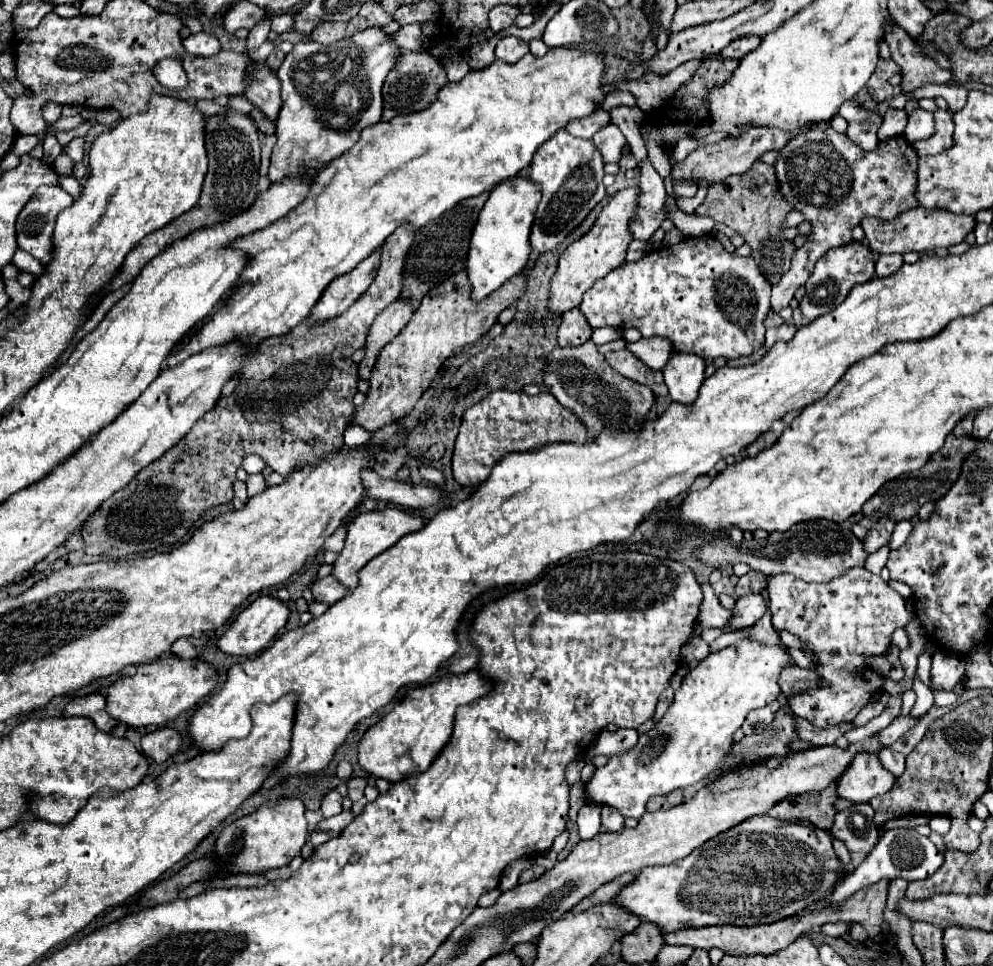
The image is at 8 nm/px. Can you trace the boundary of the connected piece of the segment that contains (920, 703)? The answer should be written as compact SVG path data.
M917 677L914 678L914 692L916 693L916 701L910 712L912 717L919 717L926 713L934 704L933 692L929 687L926 687Z

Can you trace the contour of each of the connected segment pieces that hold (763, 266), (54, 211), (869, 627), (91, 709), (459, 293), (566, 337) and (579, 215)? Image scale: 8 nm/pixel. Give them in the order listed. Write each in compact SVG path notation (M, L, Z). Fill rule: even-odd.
M756 161L750 171L734 177L736 187L728 187L728 183L718 183L708 187L708 195L700 207L696 207L696 215L712 217L718 223L726 223L736 233L740 233L746 243L752 247L752 257L758 263L762 275L766 275L768 283L774 285L778 279L790 269L790 259L794 255L794 245L786 237L782 237L782 221L790 209L790 205L776 195L776 175L774 167Z
M38 187L16 221L18 247L36 257L42 265L52 261L52 233L56 215L74 199L62 187Z
M850 569L828 583L806 583L790 573L782 573L768 581L768 591L774 627L808 641L810 651L806 655L820 663L816 673L824 677L822 687L816 691L790 697L792 711L816 727L852 721L882 689L882 677L866 669L866 655L886 653L892 643L892 633L912 619L902 595L884 583L880 575L870 575L866 569Z
M90 693L84 697L76 697L68 703L68 707L64 709L66 717L74 717L74 715L82 715L88 717L96 723L96 727L100 731L112 731L118 721L110 719L108 711L106 711L106 697L100 693Z
M460 271L458 275L452 275L450 279L434 287L434 291L430 291L422 299L420 307L414 311L412 319L400 331L400 335L396 335L396 339L380 351L370 377L366 401L350 417L348 423L360 425L366 431L376 431L408 415L420 395L432 385L440 367L448 361L448 357L452 357L454 349L470 345L486 335L498 321L498 315L526 293L526 281L528 277L520 273L516 279L506 281L498 291L494 291L480 303L470 299L470 283L466 271Z
M572 309L562 315L562 323L558 329L558 343L560 347L578 347L586 343L592 335L592 327L586 323L582 311Z
M566 129L558 131L536 151L528 177L536 181L542 191L542 201L534 213L530 229L530 247L536 253L554 251L606 195L606 187L602 183L602 155L596 151L592 141L574 137Z

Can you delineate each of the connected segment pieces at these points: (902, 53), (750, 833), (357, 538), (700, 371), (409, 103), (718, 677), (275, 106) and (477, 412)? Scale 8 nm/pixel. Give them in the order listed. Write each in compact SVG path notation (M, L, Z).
M894 21L886 29L886 43L890 47L892 61L896 61L902 69L902 93L912 93L924 85L948 83L950 71L940 69L934 59L926 59L920 49L914 45L910 35L902 31Z
M756 815L754 819L746 819L746 823L738 823L738 827L730 827L730 831L706 841L698 851L692 851L678 863L670 863L670 867L642 869L642 873L626 885L614 901L644 921L656 923L664 933L708 925L768 925L792 917L824 899L842 879L842 869L844 863L836 857L828 831L814 827L806 819L780 821L770 815Z
M386 507L380 511L368 511L368 513L360 513L350 525L348 525L348 535L346 535L346 543L342 553L338 555L336 563L334 563L334 571L332 575L344 583L348 589L356 589L358 585L358 571L376 555L380 555L382 551L386 551L388 547L392 547L400 537L414 533L418 529L424 527L424 519L420 515L412 515L408 511L396 509L396 507Z
M678 351L672 353L662 369L670 397L690 405L698 397L698 389L704 381L704 369L706 363L704 359L698 359L698 355L686 355Z
M422 53L422 55L402 55L396 63L396 67L388 73L384 87L382 87L382 97L384 97L384 113L382 119L390 121L396 115L409 114L416 103L416 111L422 111L434 103L438 91L448 83L444 67L440 61L436 61L432 55Z
M750 637L710 653L684 677L662 721L658 721L652 731L640 735L632 751L610 757L604 767L596 769L586 785L586 799L616 807L624 817L640 819L652 795L666 795L678 787L700 783L716 771L720 759L728 753L732 735L744 723L748 711L766 707L778 699L778 677L782 669L792 665L796 663L784 643L764 645Z
M266 63L254 65L252 71L254 77L250 77L250 87L246 87L244 97L250 99L260 111L264 111L266 117L276 125L278 111L282 109L278 77Z
M494 391L478 405L466 409L456 437L452 473L462 487L478 487L486 481L496 461L512 451L532 451L548 443L586 443L588 431L582 421L566 411L550 391L542 391L534 397L524 391Z

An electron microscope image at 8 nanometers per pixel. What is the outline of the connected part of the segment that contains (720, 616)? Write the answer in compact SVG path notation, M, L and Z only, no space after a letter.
M708 583L702 585L703 601L700 605L700 615L698 615L698 627L708 629L708 627L724 627L730 619L730 611L720 605L718 596L712 591Z

